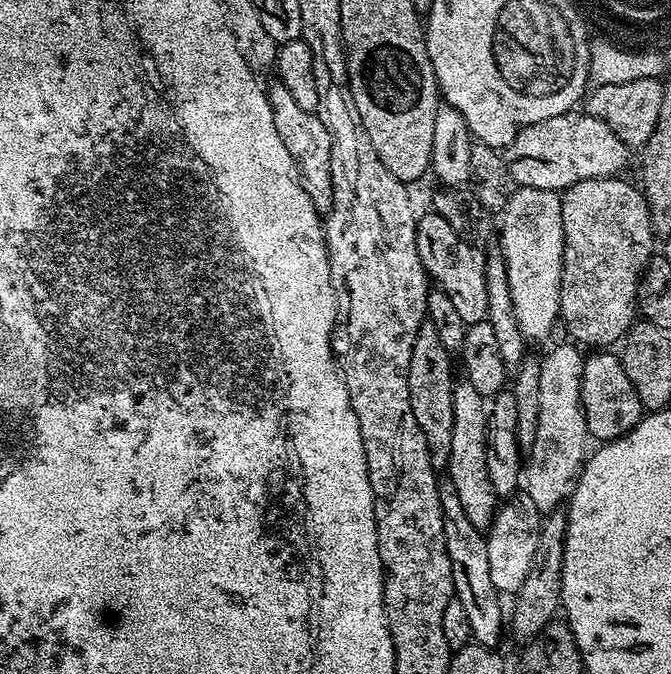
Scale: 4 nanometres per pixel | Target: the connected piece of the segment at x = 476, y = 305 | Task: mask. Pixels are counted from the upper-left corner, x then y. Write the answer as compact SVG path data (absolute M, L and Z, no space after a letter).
M428 210L416 221L416 249L428 279L435 287L450 298L462 322L467 326L488 319L488 303L486 302L486 272L484 270L485 253L479 252L471 243L471 239L459 236L446 219L436 211Z

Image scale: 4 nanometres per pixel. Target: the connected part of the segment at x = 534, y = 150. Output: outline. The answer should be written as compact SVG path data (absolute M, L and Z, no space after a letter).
M573 110L537 124L527 124L518 135L509 139L502 155L506 170L510 170L519 187L555 192L574 186L574 182L603 176L619 177L628 164L630 149L610 126L606 126L606 122L589 116L587 111Z

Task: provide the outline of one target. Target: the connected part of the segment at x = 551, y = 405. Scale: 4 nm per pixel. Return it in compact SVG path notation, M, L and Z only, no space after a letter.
M567 343L554 347L541 357L538 424L534 442L528 447L522 476L525 492L542 514L555 511L565 501L586 458L584 450L588 435L580 402L585 357L575 343Z

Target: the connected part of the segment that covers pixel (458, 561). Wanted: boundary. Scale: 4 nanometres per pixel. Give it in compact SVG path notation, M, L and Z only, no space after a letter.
M448 479L439 481L440 509L442 510L442 534L446 542L446 554L450 558L452 590L454 598L462 602L470 622L471 639L478 644L495 649L500 635L506 632L506 608L500 605L502 593L490 578L487 535L465 513L457 491Z

